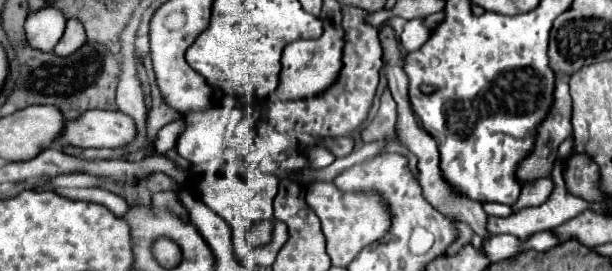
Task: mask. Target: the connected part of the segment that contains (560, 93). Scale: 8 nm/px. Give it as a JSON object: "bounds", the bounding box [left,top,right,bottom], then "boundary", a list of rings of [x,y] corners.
{"bounds":[516,74,572,180],"boundary":[[[556,74],[556,88],[554,88],[554,106],[550,106],[550,114],[538,126],[538,134],[534,136],[534,150],[518,162],[516,176],[520,180],[534,180],[534,178],[548,178],[558,158],[556,150],[562,140],[572,134],[570,126],[572,114],[572,98],[568,92],[568,78]]]}

